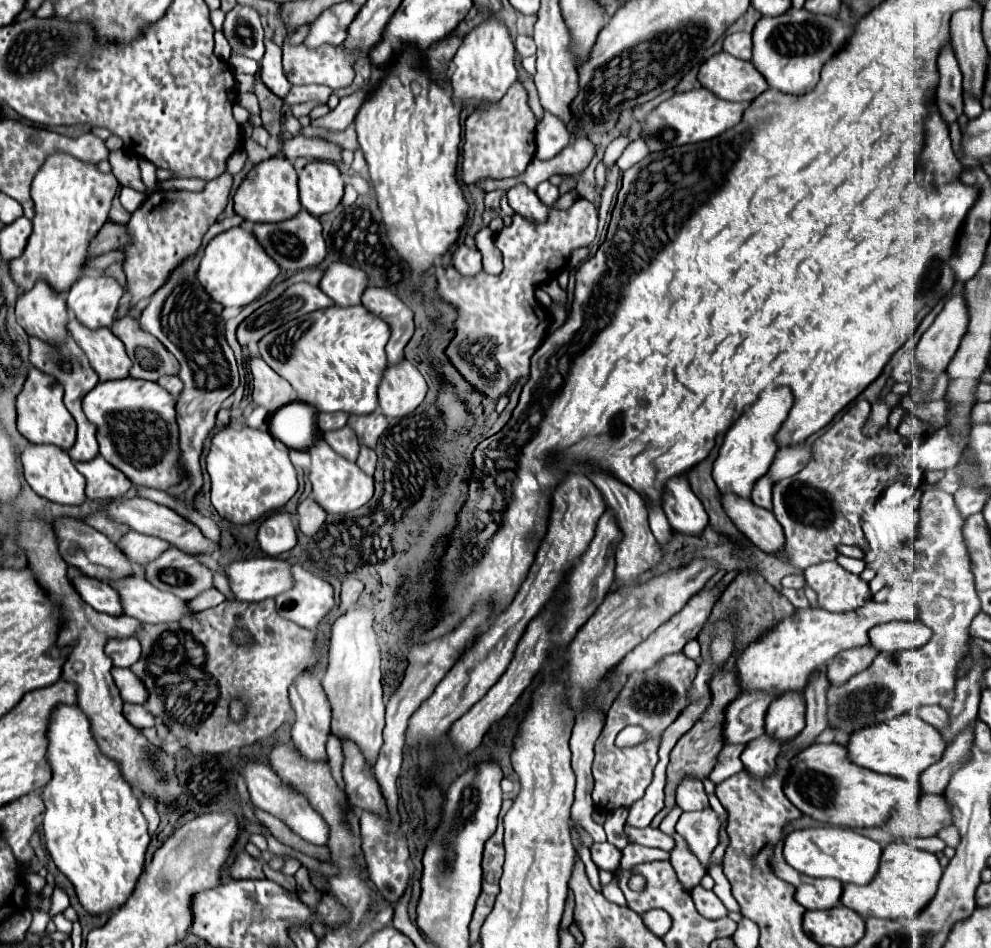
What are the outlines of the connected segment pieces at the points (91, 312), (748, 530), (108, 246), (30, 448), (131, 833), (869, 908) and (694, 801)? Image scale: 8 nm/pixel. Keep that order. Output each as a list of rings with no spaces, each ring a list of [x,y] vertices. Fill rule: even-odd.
[[[80,277],[72,285],[66,301],[80,323],[98,329],[114,323],[122,295],[124,287],[114,277]]]
[[[724,495],[722,503],[740,533],[746,535],[758,549],[774,557],[784,551],[784,529],[780,527],[772,511],[756,507],[752,501],[734,495]]]
[[[106,223],[98,235],[92,239],[90,247],[88,247],[88,257],[98,257],[104,255],[108,251],[114,251],[116,247],[126,243],[126,227],[124,225],[116,225],[116,223]]]
[[[28,443],[22,449],[20,461],[24,465],[24,477],[26,477],[28,485],[40,497],[44,497],[52,503],[60,503],[60,505],[82,505],[86,501],[84,477],[78,473],[70,455],[64,449],[58,449],[54,445],[32,445],[32,443]]]
[[[78,705],[54,707],[48,719],[46,737],[46,763],[52,771],[50,781],[42,789],[42,799],[46,805],[42,837],[46,851],[50,853],[58,869],[74,883],[78,899],[90,915],[112,911],[114,907],[126,903],[144,869],[144,853],[150,843],[148,823],[140,813],[140,805],[134,797],[132,785],[124,779],[118,763],[100,751],[92,733],[92,723],[84,715],[84,711],[78,709]]]
[[[890,843],[882,851],[880,871],[876,873],[876,879],[868,885],[852,885],[852,883],[844,885],[840,901],[848,909],[856,911],[862,919],[914,917],[928,905],[928,901],[936,893],[940,877],[942,877],[942,867],[934,853],[916,849],[908,843]]]
[[[686,777],[680,783],[680,787],[676,791],[676,803],[682,811],[700,811],[704,807],[710,807],[708,795],[704,793],[704,787],[702,787],[702,781],[692,779],[692,777]]]

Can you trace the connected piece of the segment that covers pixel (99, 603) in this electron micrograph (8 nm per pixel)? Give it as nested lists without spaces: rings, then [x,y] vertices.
[[[80,575],[80,577],[72,579],[72,585],[80,593],[80,597],[88,605],[92,605],[96,611],[108,613],[108,615],[120,615],[122,613],[120,595],[106,581],[98,581],[94,577]]]

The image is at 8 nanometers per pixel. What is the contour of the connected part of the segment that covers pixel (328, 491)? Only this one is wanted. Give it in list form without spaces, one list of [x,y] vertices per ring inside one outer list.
[[[318,439],[308,453],[312,455],[312,467],[310,467],[310,483],[312,483],[312,493],[314,499],[326,509],[326,513],[350,513],[360,509],[362,505],[366,505],[372,495],[374,495],[374,477],[372,475],[364,475],[364,471],[360,471],[360,467],[356,467],[356,463],[344,459],[342,455],[336,455],[336,451],[332,451],[332,447],[328,447],[328,443],[324,443],[324,439]]]

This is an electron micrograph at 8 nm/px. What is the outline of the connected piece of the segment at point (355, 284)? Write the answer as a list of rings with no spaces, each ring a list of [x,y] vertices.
[[[332,263],[320,281],[320,289],[340,307],[358,305],[366,287],[368,275],[346,263]]]

